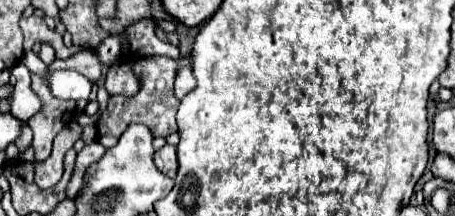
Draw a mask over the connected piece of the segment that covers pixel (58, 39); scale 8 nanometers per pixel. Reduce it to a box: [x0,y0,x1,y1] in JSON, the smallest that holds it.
[20,16,80,58]

